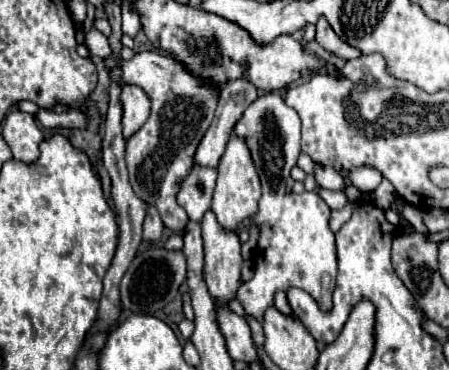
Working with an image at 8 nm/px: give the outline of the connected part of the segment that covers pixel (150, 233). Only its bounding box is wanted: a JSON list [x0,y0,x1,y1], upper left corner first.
[143,206,163,244]

